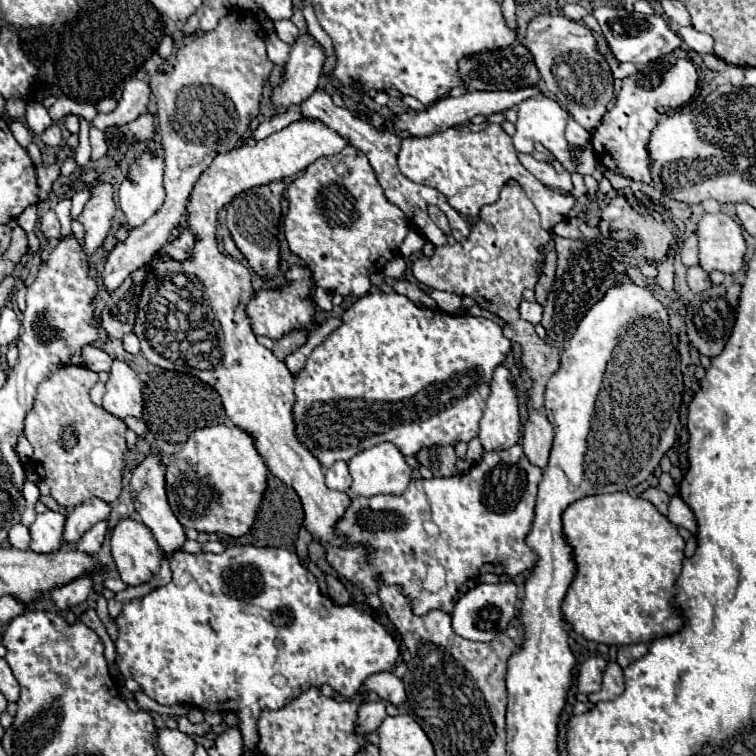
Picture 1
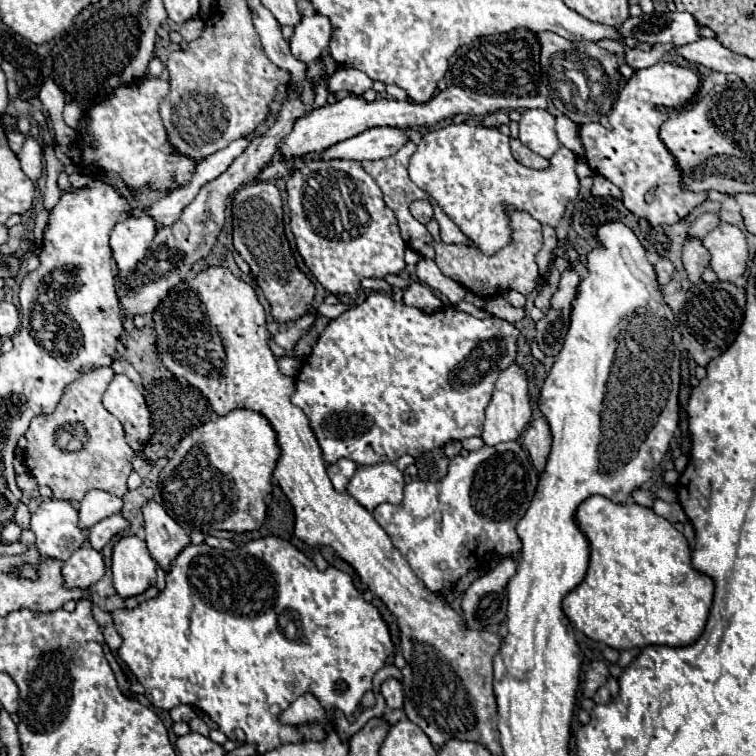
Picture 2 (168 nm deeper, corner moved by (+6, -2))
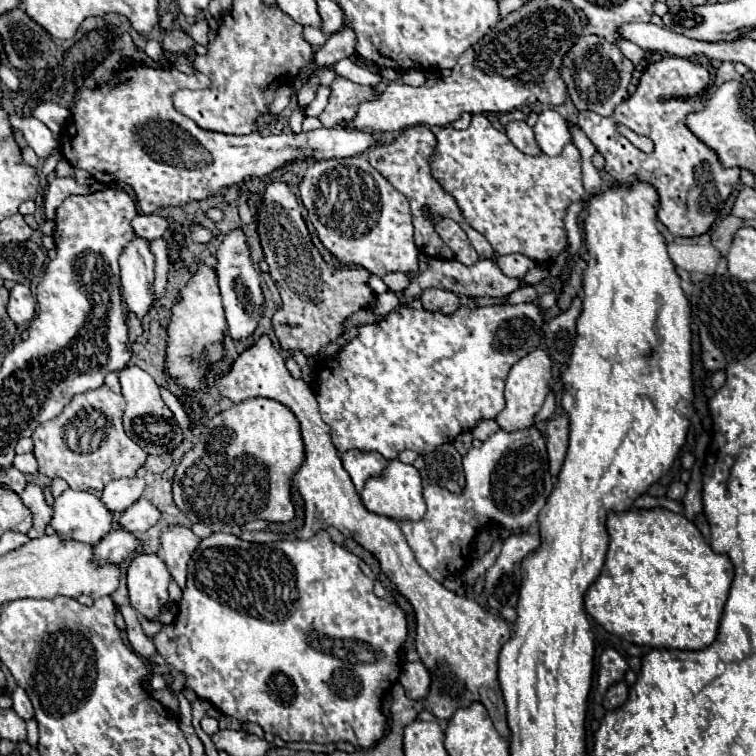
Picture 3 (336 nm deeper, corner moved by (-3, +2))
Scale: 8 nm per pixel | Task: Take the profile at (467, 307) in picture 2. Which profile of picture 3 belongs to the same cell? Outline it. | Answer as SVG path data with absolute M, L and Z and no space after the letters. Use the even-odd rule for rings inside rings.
M520 287L508 297L508 303L534 303L538 299L534 287Z

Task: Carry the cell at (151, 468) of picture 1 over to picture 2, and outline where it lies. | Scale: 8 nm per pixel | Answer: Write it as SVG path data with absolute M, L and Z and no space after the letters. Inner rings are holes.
M147 499L143 507L143 519L147 549L151 557L167 571L177 553L189 545L189 535L165 513L165 509L155 499Z

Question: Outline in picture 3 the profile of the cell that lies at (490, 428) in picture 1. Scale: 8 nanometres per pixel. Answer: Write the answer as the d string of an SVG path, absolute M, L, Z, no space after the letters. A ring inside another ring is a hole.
M534 349L524 359L514 363L514 367L510 369L508 379L506 379L506 407L496 417L496 421L502 429L516 431L516 429L526 429L526 427L534 425L534 415L540 411L546 395L550 393L552 367L554 367L554 361L542 349Z

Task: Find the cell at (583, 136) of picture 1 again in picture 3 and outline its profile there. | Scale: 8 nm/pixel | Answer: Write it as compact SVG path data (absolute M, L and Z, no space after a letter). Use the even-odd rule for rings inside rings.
M472 115L470 127L464 131L458 131L452 125L442 127L436 131L436 137L438 145L430 161L434 177L448 193L456 197L466 221L488 239L498 255L520 253L542 265L554 261L566 249L566 209L570 203L584 197L580 151L572 143L566 145L556 157L548 157L544 153L536 157L526 157L512 145L512 141L504 133L494 129L484 115Z

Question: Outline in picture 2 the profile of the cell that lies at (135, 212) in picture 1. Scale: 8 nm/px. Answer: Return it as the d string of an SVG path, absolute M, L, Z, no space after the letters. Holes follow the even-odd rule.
M129 215L121 223L117 223L111 231L111 249L119 267L119 279L125 281L133 267L145 257L153 235L157 231L157 223L149 219L149 215Z

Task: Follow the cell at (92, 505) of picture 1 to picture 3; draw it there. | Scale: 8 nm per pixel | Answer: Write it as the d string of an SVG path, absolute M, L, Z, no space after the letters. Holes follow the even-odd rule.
M140 477L114 479L102 491L102 499L104 499L104 503L108 505L110 511L122 513L122 511L126 511L132 503L136 503L142 497L144 487L146 487L146 481L140 479Z

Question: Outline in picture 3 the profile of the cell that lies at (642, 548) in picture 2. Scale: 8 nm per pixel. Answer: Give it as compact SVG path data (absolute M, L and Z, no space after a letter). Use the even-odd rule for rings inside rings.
M628 509L608 515L610 547L596 583L586 591L586 611L608 631L636 645L654 649L706 649L714 639L728 599L734 567L728 555L714 553L700 529L682 513L668 509Z

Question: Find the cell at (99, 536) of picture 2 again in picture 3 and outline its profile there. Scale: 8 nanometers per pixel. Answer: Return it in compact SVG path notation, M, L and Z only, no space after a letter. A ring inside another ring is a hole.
M138 499L130 509L126 509L122 515L120 515L120 525L128 531L134 531L134 533L144 533L148 531L150 527L154 527L158 521L162 519L162 511L158 509L158 505L150 499Z

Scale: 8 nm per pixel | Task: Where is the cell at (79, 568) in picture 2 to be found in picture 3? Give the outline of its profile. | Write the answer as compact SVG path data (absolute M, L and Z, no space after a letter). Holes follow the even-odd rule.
M112 529L96 545L94 561L98 565L102 565L102 563L122 563L128 555L132 555L140 547L142 547L142 541L136 533L126 531L126 529Z

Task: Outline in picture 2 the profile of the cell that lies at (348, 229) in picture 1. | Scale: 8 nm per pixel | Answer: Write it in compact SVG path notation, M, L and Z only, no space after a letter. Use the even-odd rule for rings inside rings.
M331 159L331 161L305 161L287 179L287 205L291 209L291 231L295 235L295 245L303 263L309 267L311 275L323 289L333 295L351 295L361 287L365 277L385 277L387 273L401 273L405 269L403 247L405 241L399 235L397 217L383 203L381 189L373 177L361 167L359 161Z

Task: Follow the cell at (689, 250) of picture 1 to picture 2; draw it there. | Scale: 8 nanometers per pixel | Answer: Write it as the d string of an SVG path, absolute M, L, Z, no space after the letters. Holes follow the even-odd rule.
M701 215L699 219L695 219L687 231L687 239L703 239L713 227L719 225L719 217L717 215Z

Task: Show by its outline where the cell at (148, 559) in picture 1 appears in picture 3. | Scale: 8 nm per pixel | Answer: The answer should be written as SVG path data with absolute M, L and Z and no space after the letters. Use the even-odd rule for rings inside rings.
M138 555L128 569L130 605L148 621L156 621L168 607L170 573L158 555Z

